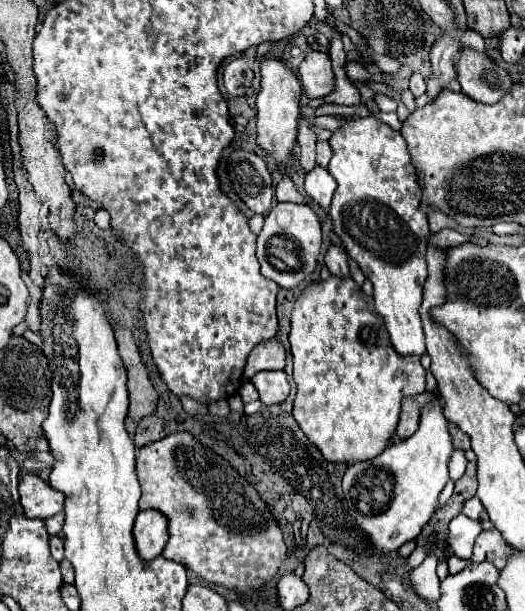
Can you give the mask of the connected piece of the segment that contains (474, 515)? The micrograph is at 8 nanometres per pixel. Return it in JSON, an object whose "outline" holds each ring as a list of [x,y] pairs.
{"outline":[[[474,496],[474,498],[470,498],[470,500],[466,500],[464,502],[464,506],[462,506],[462,514],[464,516],[468,516],[468,518],[472,518],[472,520],[478,520],[480,518],[480,512],[482,512],[482,502]]]}

